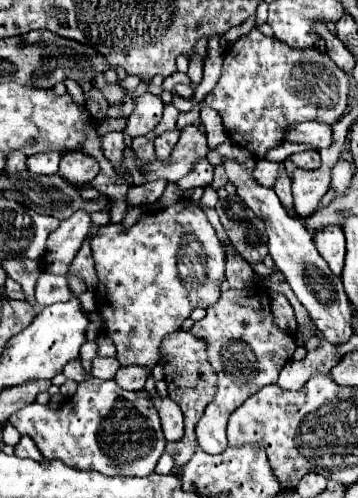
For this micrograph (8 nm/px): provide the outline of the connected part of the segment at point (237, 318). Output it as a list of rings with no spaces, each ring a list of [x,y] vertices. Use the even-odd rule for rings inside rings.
[[[254,288],[254,296],[246,290],[228,290],[228,292],[224,292],[220,296],[220,300],[214,306],[208,308],[206,318],[196,322],[190,332],[208,342],[208,358],[210,358],[210,364],[214,366],[214,370],[218,374],[218,392],[216,392],[214,400],[208,404],[208,408],[204,410],[202,418],[196,424],[198,444],[208,454],[222,454],[224,448],[228,446],[228,442],[226,442],[226,424],[228,424],[230,414],[236,408],[240,408],[252,394],[260,392],[264,386],[276,384],[280,370],[286,366],[286,362],[292,360],[292,354],[296,350],[296,342],[290,334],[276,328],[274,318],[272,318],[272,310],[270,310],[268,294],[260,288]]]

